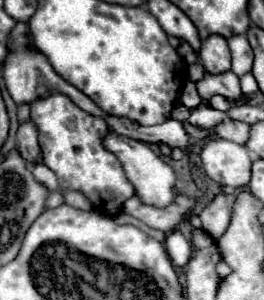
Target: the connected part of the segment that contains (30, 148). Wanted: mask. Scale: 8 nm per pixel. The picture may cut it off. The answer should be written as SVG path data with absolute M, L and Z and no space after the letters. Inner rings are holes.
M32 122L22 124L18 128L18 138L16 138L16 148L20 150L20 156L28 162L34 164L36 158L40 156L40 146L38 146L38 132Z

